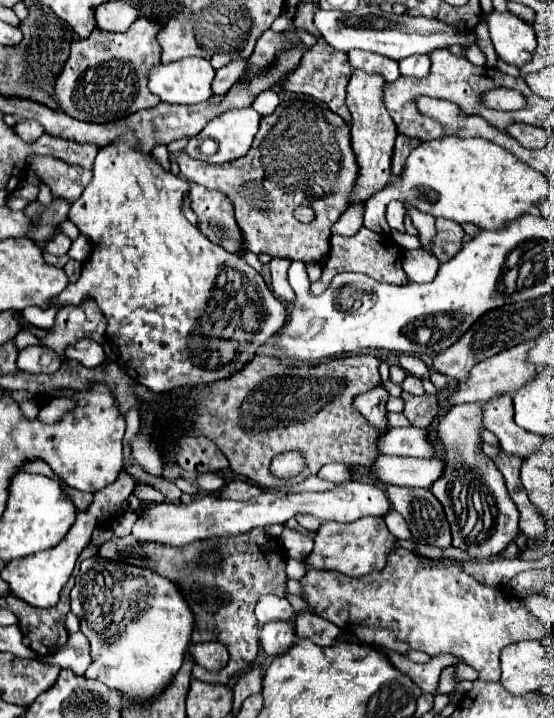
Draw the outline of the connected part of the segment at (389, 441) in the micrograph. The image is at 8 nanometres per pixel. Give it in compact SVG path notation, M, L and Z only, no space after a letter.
M390 428L388 434L378 438L380 454L394 456L414 456L414 458L430 458L436 448L428 438L428 432L422 428Z

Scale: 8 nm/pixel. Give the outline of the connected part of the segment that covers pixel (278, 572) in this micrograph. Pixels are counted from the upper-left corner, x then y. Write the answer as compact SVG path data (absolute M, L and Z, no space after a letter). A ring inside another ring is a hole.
M256 528L248 534L242 534L242 538L236 538L236 540L234 538L204 540L204 542L192 542L180 548L158 544L158 542L136 542L132 536L126 536L126 538L114 536L100 546L98 554L108 560L150 568L160 576L172 580L194 614L192 642L196 644L196 642L220 640L228 646L230 660L222 670L209 672L195 664L192 669L192 680L230 684L236 674L246 670L254 662L260 650L259 624L254 618L254 606L258 598L262 594L276 594L276 596L288 594L286 590L288 556L284 554L282 544L270 538L264 528ZM206 552L216 552L218 562L204 564L202 556Z

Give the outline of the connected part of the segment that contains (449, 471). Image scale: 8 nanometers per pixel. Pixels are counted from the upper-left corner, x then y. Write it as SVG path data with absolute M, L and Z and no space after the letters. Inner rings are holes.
M458 404L438 420L438 442L444 450L444 478L432 484L432 494L444 506L452 530L452 546L466 550L472 558L490 558L518 538L518 510L504 490L504 478L482 454L478 440L482 428L482 404Z

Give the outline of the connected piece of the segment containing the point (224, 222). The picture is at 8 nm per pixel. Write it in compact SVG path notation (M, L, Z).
M192 186L190 208L198 216L198 230L212 242L222 246L226 252L240 256L244 250L242 230L236 224L232 202L222 192L208 190L202 186Z

